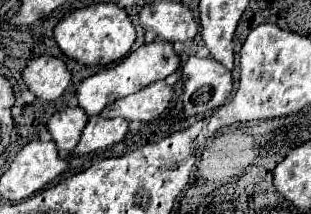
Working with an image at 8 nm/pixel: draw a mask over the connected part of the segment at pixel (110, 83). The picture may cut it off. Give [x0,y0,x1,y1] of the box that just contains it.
[78,42,180,116]

